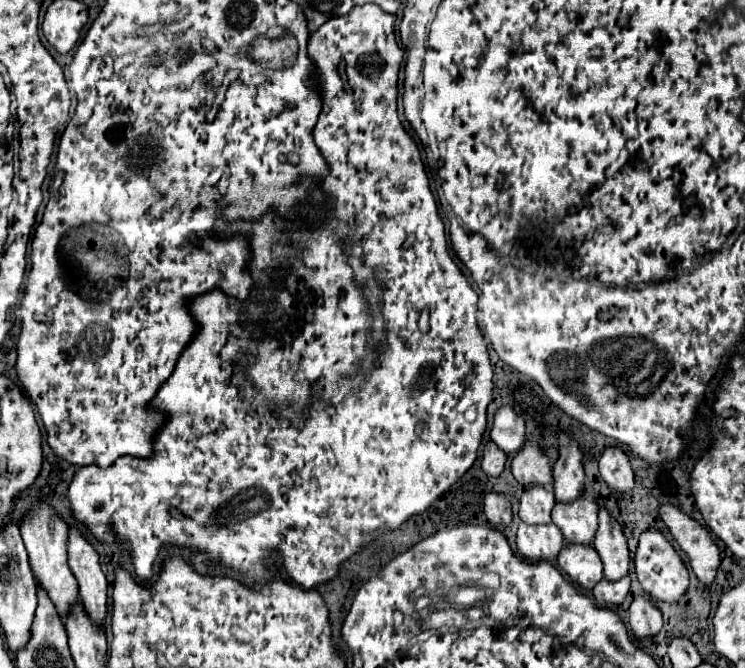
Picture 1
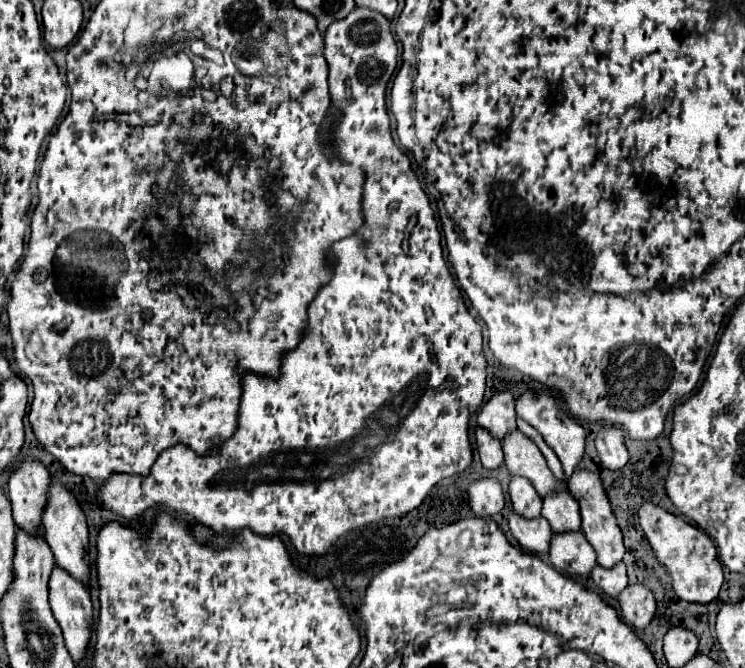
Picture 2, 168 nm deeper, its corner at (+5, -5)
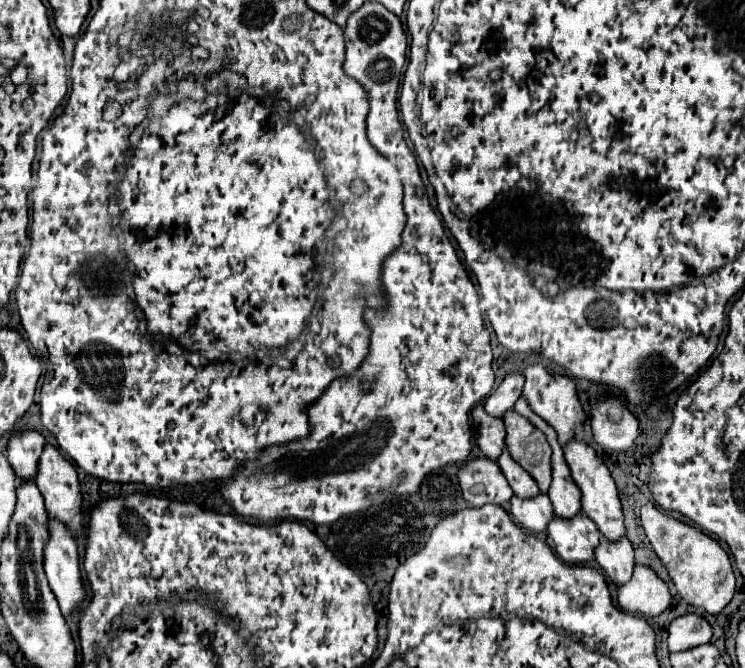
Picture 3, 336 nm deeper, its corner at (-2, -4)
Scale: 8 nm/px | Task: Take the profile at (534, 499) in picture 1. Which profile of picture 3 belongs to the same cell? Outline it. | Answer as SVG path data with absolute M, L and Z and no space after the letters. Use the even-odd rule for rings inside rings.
M503 451L503 455L497 459L497 463L499 463L503 475L507 477L513 493L519 499L533 499L533 497L541 495L535 479L531 479L531 475L527 475L527 471L523 471L523 467L519 467L519 463L515 463L507 451Z

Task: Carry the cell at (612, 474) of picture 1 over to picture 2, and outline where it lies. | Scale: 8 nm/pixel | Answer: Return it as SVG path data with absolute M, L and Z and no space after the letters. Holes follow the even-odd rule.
M600 428L594 444L596 444L598 456L602 460L602 468L620 470L630 458L628 448L624 444L624 430L622 428Z

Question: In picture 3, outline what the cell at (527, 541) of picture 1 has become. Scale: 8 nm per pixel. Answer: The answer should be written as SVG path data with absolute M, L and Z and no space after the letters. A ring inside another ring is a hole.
M539 495L539 499L525 499L525 501L513 497L509 511L523 529L529 529L537 535L547 533L551 519L555 519L555 513L547 495Z

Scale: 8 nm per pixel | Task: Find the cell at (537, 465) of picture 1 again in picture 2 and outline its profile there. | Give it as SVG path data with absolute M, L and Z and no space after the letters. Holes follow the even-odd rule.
M520 430L504 436L502 448L504 464L510 470L510 474L528 478L540 496L546 496L552 488L556 488L556 478L552 476L542 452Z

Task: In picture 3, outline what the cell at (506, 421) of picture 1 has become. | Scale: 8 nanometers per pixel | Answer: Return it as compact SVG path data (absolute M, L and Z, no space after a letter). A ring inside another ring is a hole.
M511 373L505 377L505 381L487 397L485 411L491 417L503 417L509 409L513 409L515 401L521 397L525 377L519 373Z

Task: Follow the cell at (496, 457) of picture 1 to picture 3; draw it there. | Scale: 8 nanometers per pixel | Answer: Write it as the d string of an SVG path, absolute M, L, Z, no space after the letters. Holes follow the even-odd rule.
M479 403L473 409L473 425L477 429L477 445L481 453L493 461L499 459L499 455L505 449L505 425L501 419L491 419L483 411L483 405Z

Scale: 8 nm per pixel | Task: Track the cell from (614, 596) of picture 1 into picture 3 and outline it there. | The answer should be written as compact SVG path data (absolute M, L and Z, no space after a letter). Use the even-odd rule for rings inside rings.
M623 537L619 543L607 543L607 539L601 539L599 551L595 551L595 559L603 569L603 573L615 585L627 583L633 575L633 567L635 567L633 547L627 541L627 537Z

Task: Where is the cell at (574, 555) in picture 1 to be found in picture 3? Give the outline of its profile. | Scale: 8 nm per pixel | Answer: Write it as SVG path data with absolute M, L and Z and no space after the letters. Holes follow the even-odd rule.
M575 515L575 519L559 519L551 521L547 529L549 537L555 543L557 555L569 565L583 565L595 559L595 549L599 547L601 535L595 523L587 519L587 515Z

